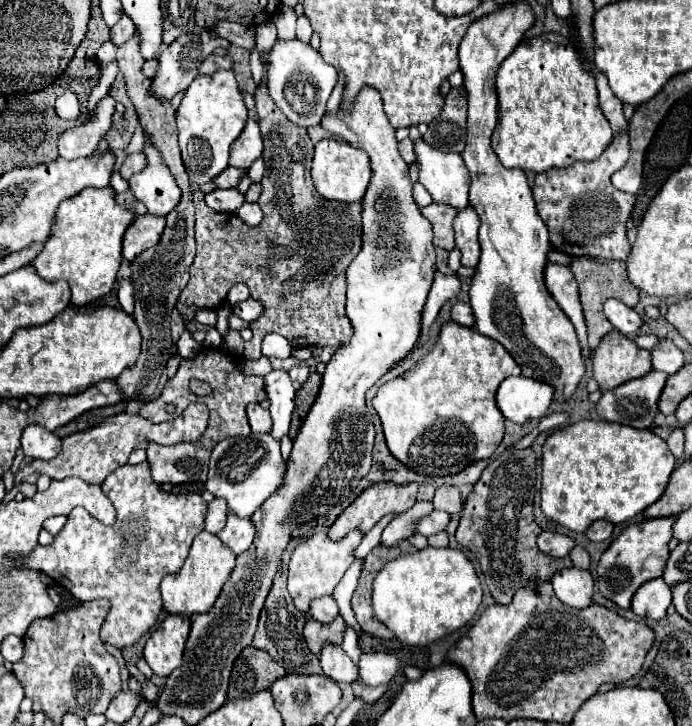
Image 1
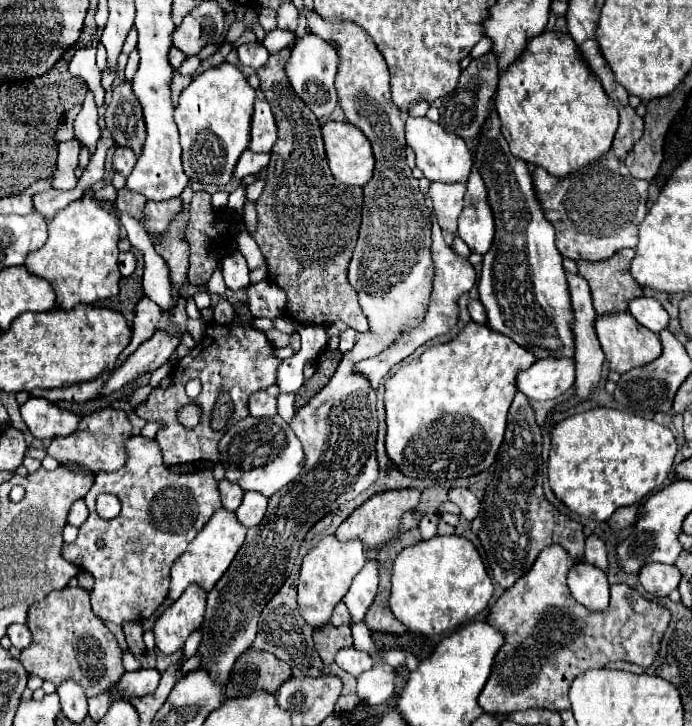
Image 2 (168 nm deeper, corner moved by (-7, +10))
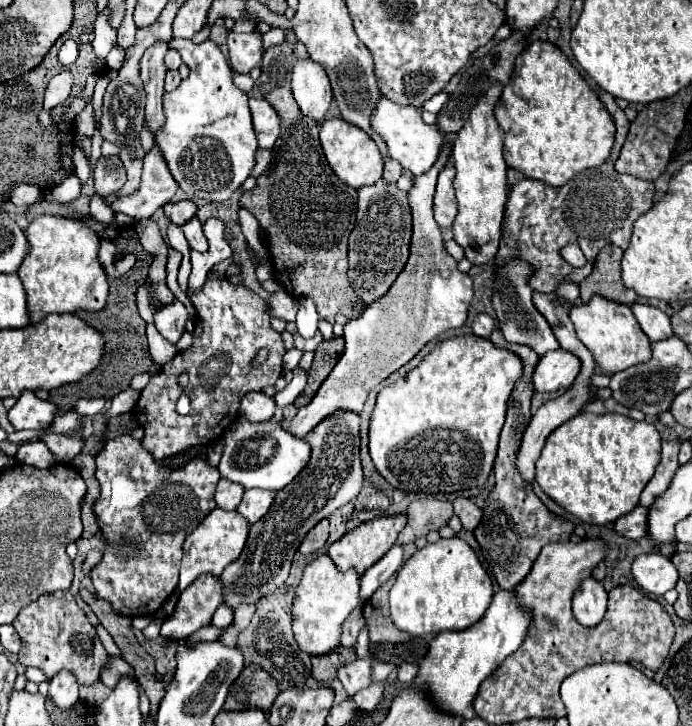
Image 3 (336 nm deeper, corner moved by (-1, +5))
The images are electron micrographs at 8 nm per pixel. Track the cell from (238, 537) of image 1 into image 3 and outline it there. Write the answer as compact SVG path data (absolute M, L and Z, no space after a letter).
M248 489L244 491L242 503L238 505L238 513L248 519L248 523L256 523L258 519L262 519L266 515L266 511L270 509L270 503L274 499L274 491L262 491L262 489Z

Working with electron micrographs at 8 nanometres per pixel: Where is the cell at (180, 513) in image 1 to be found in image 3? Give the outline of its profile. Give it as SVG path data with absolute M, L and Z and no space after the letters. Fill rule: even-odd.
M120 435L108 439L104 451L96 457L96 479L100 483L100 497L92 505L98 527L106 539L104 557L92 567L92 585L100 599L112 603L112 611L126 617L152 617L166 599L174 593L178 583L182 545L188 533L192 533L204 517L216 509L214 491L220 479L220 473L208 465L206 459L192 459L182 469L166 469L158 463L138 439L132 435ZM124 547L132 547L136 553L122 553Z

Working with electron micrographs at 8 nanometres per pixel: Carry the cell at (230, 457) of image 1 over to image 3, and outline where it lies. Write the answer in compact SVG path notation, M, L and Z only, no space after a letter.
M280 411L264 421L264 423L250 423L238 417L224 435L224 453L218 465L218 471L224 479L240 483L244 489L268 489L280 491L286 487L308 463L310 459L310 445L294 435L290 435L282 425Z

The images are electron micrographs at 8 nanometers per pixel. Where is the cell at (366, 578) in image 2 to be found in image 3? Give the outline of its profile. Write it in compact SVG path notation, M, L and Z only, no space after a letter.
M394 545L378 563L374 563L370 569L366 569L364 575L360 577L360 599L362 601L370 599L370 595L384 581L388 581L398 571L400 565L402 565L402 547Z

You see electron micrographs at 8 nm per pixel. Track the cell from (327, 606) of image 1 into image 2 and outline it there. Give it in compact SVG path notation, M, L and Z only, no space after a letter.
M340 602L340 606L336 606L336 610L334 610L334 616L332 616L332 624L334 626L352 626L352 616L350 616L350 612L348 612L348 608L346 608L346 604L344 602Z

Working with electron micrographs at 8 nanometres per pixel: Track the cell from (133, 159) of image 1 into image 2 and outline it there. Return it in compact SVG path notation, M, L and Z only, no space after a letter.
M118 146L116 152L114 152L114 158L112 158L112 168L114 168L114 172L120 172L120 174L128 176L128 174L132 172L134 164L136 164L136 156L132 154L132 150Z

